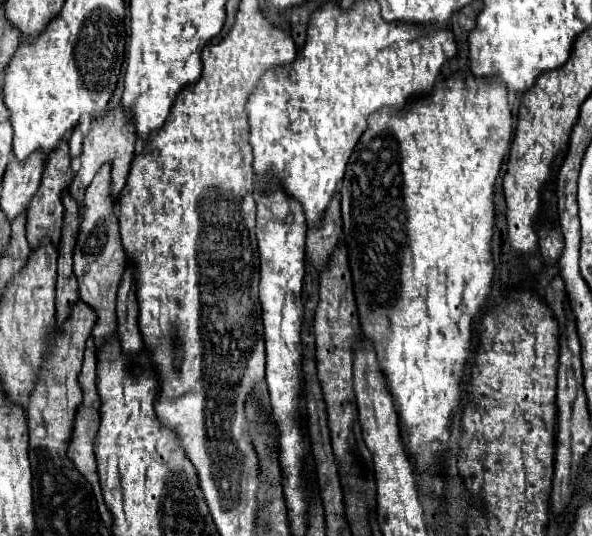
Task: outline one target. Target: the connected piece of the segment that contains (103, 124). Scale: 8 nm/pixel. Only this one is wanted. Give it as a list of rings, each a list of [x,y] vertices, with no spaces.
[[[116,108],[116,110],[108,112],[108,114],[104,114],[102,118],[92,120],[92,126],[90,126],[88,136],[84,138],[84,148],[82,148],[82,156],[80,156],[82,166],[76,172],[76,178],[74,178],[72,186],[68,188],[70,196],[78,202],[80,220],[82,220],[82,212],[84,212],[84,190],[90,186],[90,182],[96,176],[96,172],[100,170],[100,166],[104,166],[104,164],[112,166],[110,190],[112,190],[112,198],[116,202],[120,198],[120,190],[124,188],[124,182],[128,178],[128,170],[130,170],[130,164],[132,164],[134,152],[136,152],[136,130],[134,130],[134,124],[128,122],[122,108]]]

